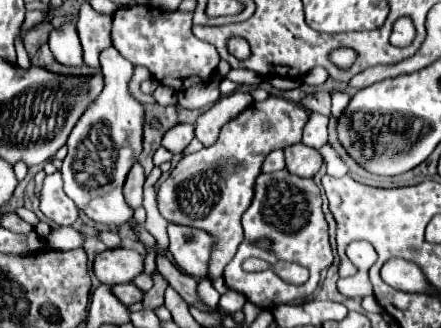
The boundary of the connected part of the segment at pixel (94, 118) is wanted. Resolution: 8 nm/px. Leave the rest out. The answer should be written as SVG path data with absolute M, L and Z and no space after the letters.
M115 47L100 53L99 62L105 80L104 90L89 103L73 127L67 141L69 153L63 159L61 173L65 181L65 193L75 201L79 211L83 211L95 223L119 227L133 219L133 209L127 205L123 195L123 183L141 151L145 117L141 103L135 101L127 91L133 65L127 63Z

